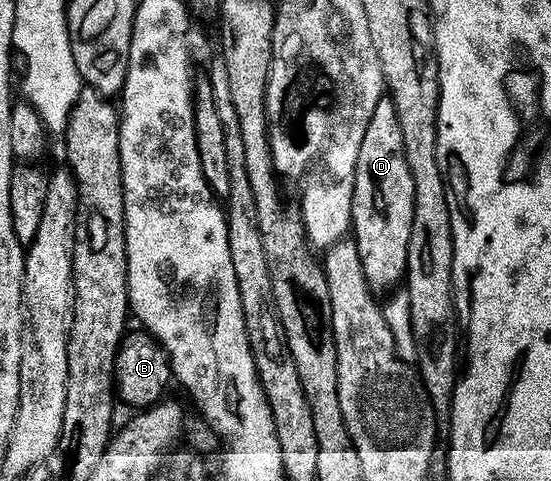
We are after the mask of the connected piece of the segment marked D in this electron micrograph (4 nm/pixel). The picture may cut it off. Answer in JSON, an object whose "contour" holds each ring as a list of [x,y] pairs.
{"contour":[[[383,94],[380,102],[376,102],[376,110],[372,110],[368,127],[364,129],[360,154],[356,154],[350,215],[352,239],[358,251],[362,274],[375,294],[389,293],[395,287],[393,284],[397,280],[399,283],[406,275],[413,209],[412,170],[408,170],[404,137],[400,134],[400,118],[396,116],[396,106],[389,95]]]}

